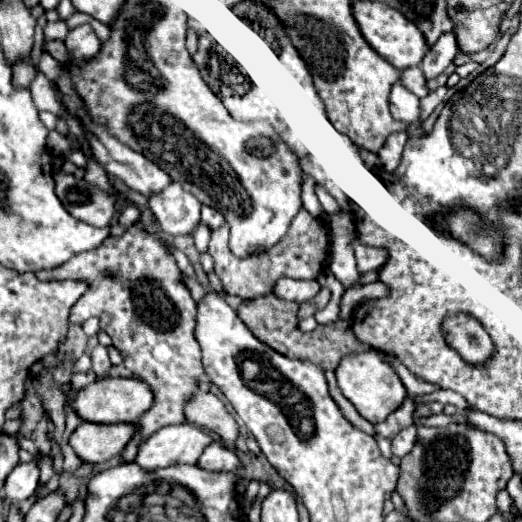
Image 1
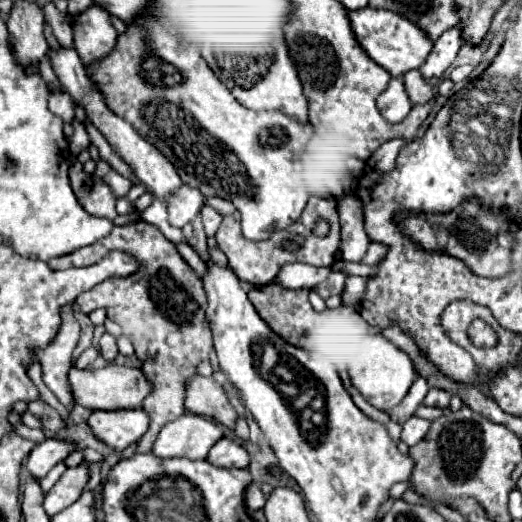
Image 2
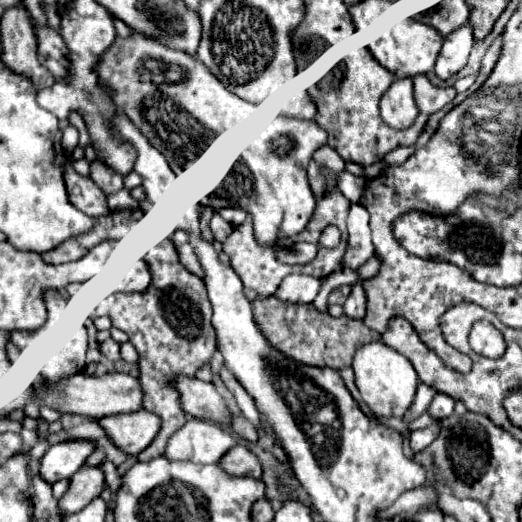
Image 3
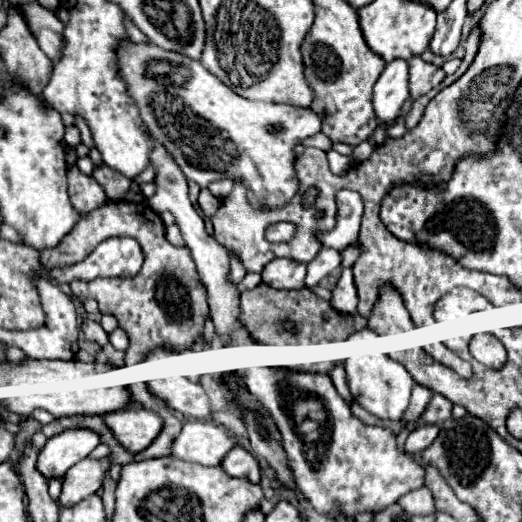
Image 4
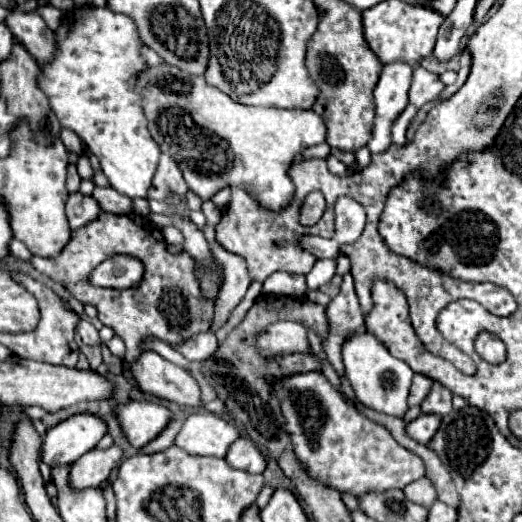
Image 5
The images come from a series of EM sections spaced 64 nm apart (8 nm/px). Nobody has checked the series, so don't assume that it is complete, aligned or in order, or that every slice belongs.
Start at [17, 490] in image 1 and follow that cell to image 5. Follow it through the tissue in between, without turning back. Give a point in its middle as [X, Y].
[67, 442]

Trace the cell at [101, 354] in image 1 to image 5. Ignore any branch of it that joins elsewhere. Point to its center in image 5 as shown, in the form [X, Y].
[89, 334]

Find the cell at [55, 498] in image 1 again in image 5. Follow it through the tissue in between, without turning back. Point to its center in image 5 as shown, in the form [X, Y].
[92, 470]

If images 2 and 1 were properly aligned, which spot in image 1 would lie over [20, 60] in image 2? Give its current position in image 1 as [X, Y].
[8, 73]

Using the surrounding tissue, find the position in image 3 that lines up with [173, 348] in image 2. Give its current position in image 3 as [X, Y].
[178, 354]

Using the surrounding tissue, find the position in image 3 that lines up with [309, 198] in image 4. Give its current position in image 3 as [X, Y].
[320, 219]

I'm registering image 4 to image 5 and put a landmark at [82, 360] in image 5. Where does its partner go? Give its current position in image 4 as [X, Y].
[81, 355]

